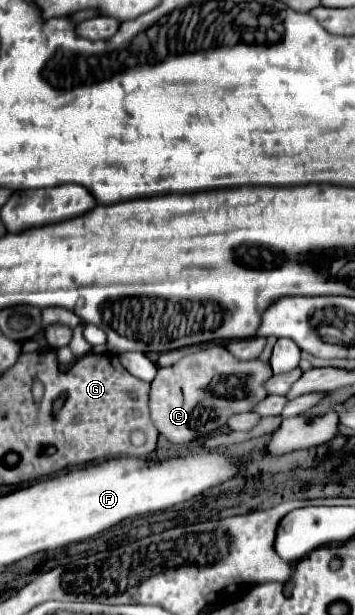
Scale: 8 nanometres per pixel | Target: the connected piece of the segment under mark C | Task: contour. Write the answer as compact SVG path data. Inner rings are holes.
M210 347L200 353L182 357L172 367L158 369L150 389L150 417L156 429L174 445L190 443L196 437L220 429L236 413L250 411L268 393L262 387L272 377L270 365L254 361L238 361L224 347ZM216 377L216 389L212 381Z

